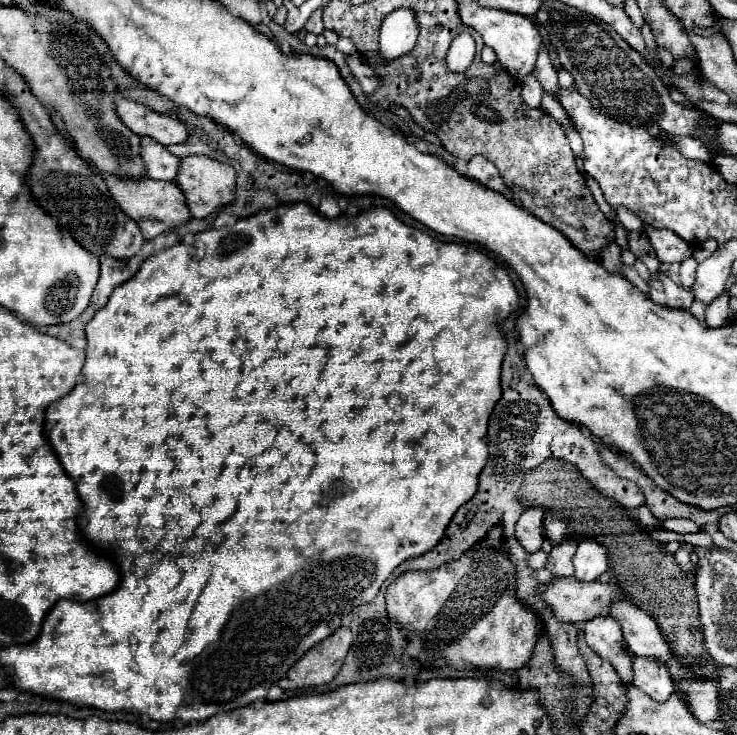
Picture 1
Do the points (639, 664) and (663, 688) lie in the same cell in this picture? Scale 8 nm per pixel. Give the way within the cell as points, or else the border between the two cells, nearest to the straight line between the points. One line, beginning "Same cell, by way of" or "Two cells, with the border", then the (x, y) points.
Same cell, by way of (648, 678)

